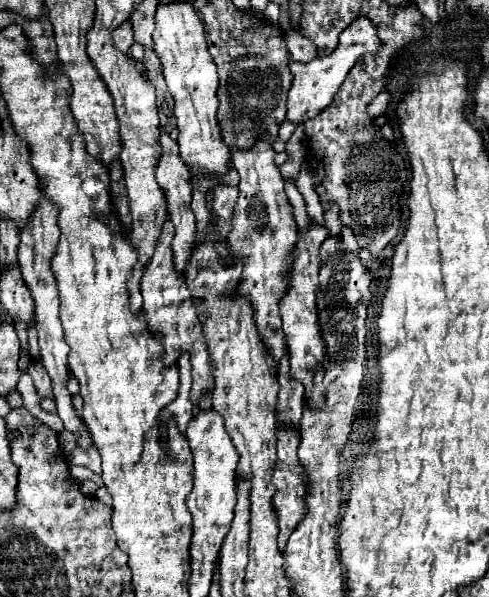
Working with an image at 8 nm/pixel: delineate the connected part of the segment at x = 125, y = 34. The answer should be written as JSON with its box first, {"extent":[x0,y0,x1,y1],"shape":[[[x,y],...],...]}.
{"extent":[112,22,134,52],"shape":[[[130,22],[120,24],[114,32],[112,32],[112,42],[120,52],[128,52],[130,46],[134,44],[134,36],[132,36],[132,26]]]}

